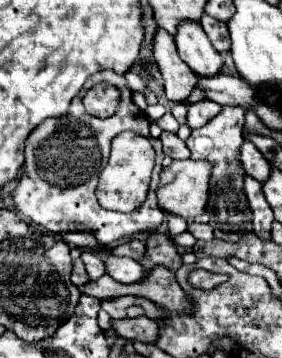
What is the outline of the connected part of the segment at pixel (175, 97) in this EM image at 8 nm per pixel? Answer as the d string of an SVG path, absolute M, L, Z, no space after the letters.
M157 30L157 34L155 34L153 58L157 60L161 76L165 80L167 98L177 104L187 102L187 98L191 96L191 92L197 86L197 78L185 66L185 62L181 62L179 54L177 54L175 40L165 30Z

